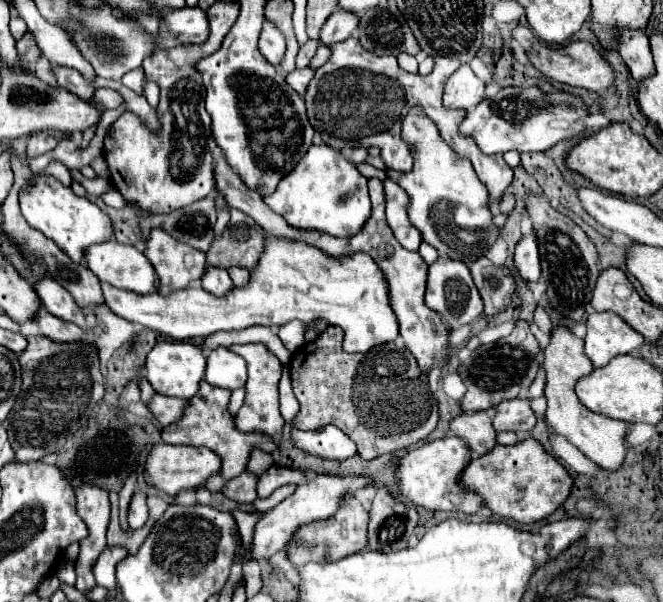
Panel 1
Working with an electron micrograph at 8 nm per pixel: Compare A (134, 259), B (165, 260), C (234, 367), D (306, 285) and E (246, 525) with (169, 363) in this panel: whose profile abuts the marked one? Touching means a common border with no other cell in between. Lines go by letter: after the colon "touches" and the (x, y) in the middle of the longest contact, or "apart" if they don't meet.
A: apart
B: apart
C: touches (205, 368)
D: touches (178, 340)
E: apart

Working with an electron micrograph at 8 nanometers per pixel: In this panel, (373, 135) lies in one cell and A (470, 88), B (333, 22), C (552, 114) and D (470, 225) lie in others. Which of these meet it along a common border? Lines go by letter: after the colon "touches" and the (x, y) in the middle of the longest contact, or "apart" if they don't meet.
A: touches (443, 91)
B: touches (342, 40)
C: touches (472, 140)
D: touches (445, 144)

